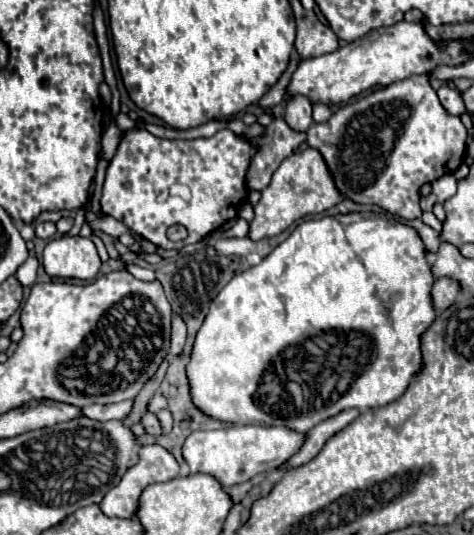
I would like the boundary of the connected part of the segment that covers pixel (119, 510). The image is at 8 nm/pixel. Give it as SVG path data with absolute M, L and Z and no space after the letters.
M153 443L153 445L141 445L137 463L125 471L125 475L121 477L121 481L113 489L109 489L105 493L105 497L99 503L99 507L101 507L101 511L107 517L131 519L131 515L135 515L135 499L139 499L139 491L143 491L143 487L147 487L151 483L161 483L161 481L175 479L177 475L179 475L179 463L175 461L175 457L167 449L163 449L157 443Z

